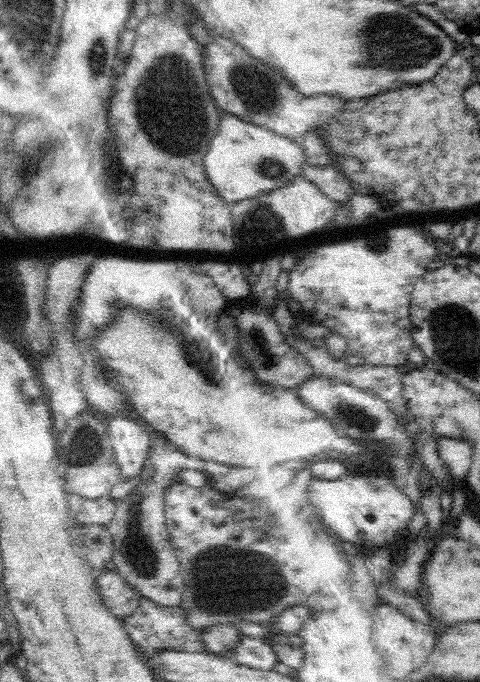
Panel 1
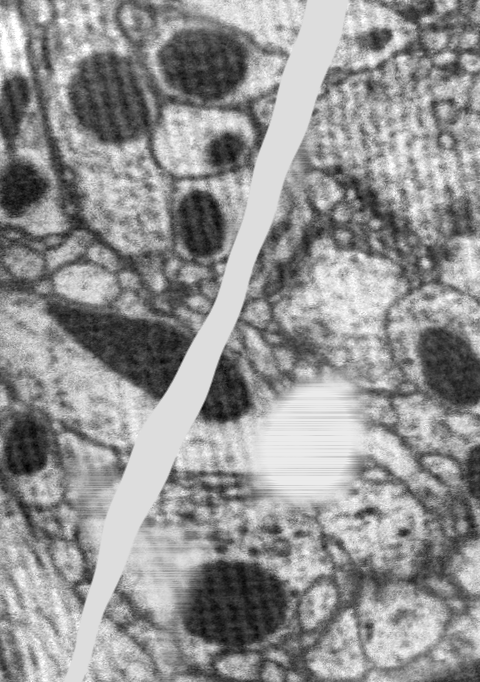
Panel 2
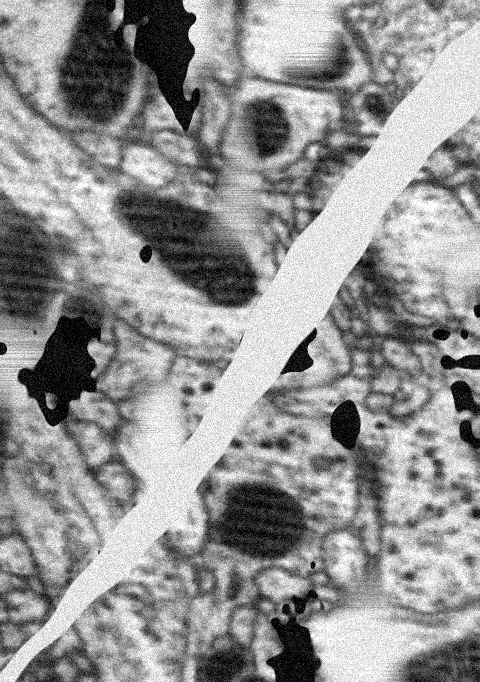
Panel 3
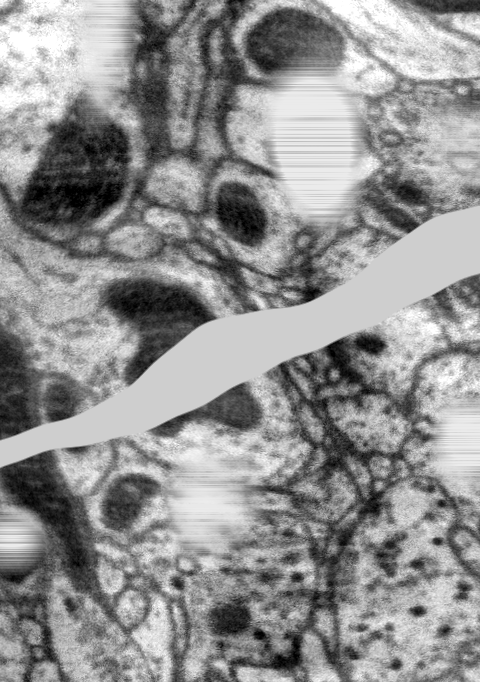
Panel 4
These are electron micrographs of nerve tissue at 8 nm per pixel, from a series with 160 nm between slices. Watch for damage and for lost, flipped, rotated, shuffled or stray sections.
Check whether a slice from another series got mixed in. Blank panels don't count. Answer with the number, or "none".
none

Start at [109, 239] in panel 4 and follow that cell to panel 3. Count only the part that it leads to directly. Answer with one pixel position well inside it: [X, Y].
[145, 164]

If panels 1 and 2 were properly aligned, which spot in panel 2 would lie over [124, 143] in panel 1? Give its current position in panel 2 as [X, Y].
[53, 139]

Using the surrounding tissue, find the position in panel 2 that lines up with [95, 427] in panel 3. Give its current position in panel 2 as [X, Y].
[67, 553]

